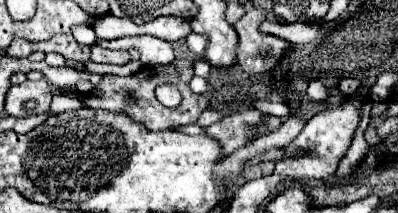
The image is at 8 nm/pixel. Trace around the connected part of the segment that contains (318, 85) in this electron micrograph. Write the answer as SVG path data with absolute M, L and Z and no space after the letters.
M310 82L306 91L307 96L310 96L312 100L326 100L328 92L326 92L326 86L322 82Z

